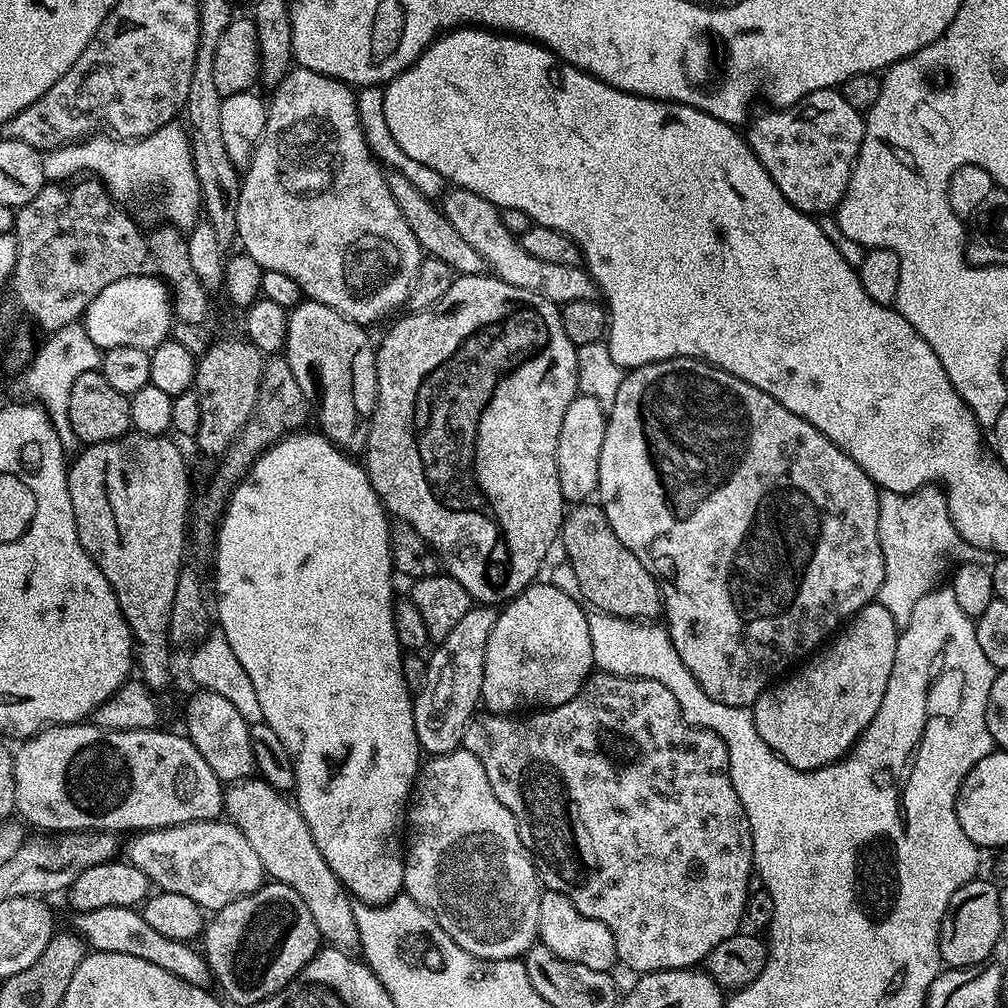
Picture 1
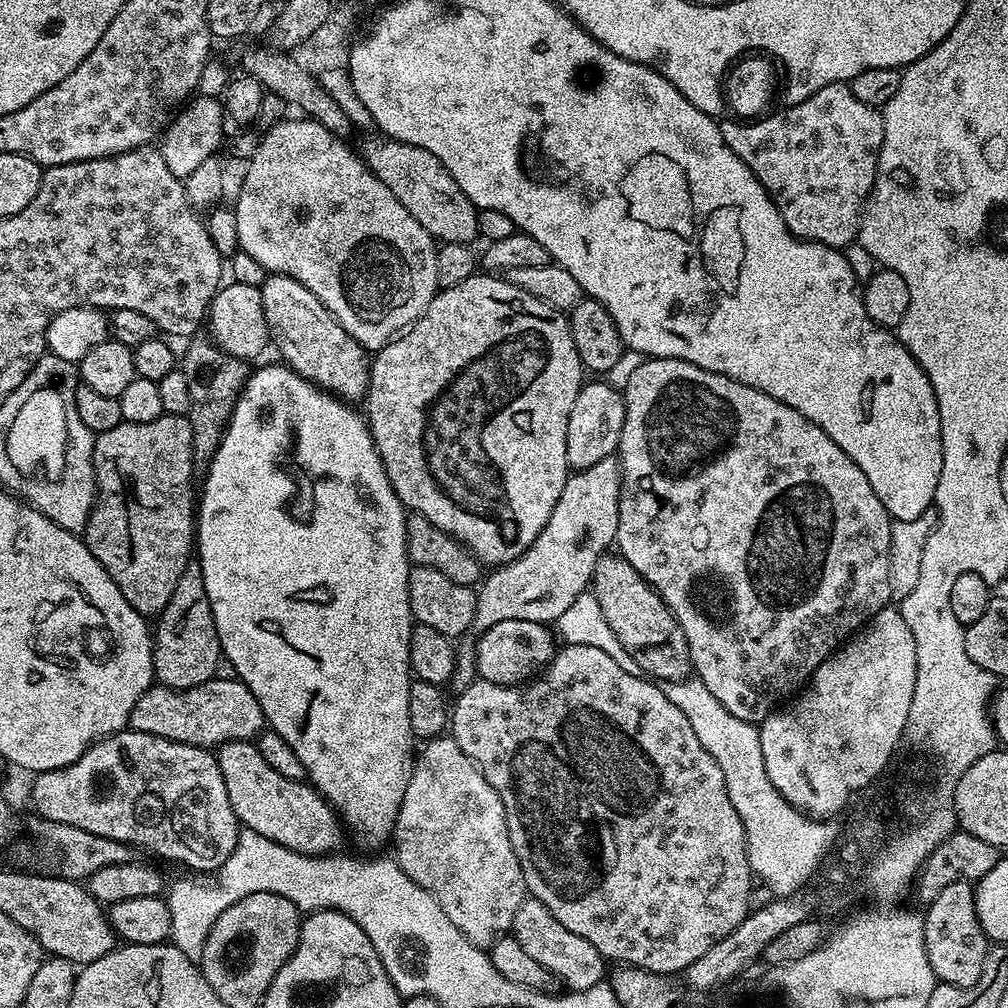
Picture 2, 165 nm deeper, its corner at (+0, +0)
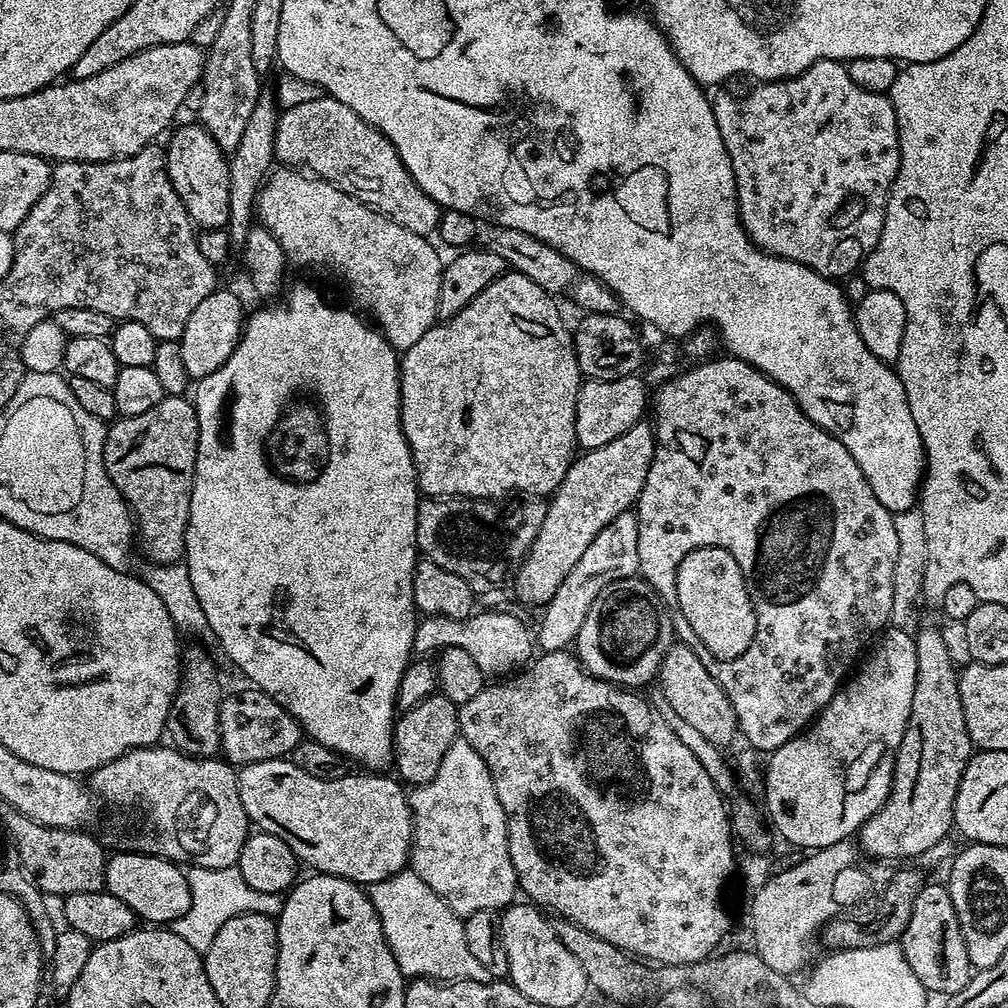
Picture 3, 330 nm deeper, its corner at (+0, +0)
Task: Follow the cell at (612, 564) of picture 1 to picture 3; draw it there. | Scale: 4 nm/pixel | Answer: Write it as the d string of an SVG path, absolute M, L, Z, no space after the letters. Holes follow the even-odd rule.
M679 642L669 646L662 658L659 684L659 695L666 702L670 702L670 710L674 710L674 714L684 719L689 726L694 726L698 734L702 734L717 746L725 746L724 744L730 743L732 739L737 739L734 706L730 706L730 698L726 698L710 670L702 666L702 658L697 649Z

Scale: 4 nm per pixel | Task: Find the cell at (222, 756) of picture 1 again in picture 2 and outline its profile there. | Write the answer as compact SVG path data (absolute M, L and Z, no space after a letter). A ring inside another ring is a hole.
M231 740L215 749L218 770L222 770L222 782L226 782L226 794L230 794L230 806L241 825L250 830L258 830L262 838L270 838L282 846L303 856L326 856L337 851L336 848L346 837L346 829L335 808L307 782L282 778L266 763L266 758L257 750L251 740Z

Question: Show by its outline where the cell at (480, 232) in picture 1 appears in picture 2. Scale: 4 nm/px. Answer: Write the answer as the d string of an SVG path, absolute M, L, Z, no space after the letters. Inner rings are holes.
M379 138L368 140L364 144L362 159L364 164L386 186L390 186L390 194L414 214L414 218L423 226L433 240L437 242L471 245L478 236L477 207L462 194L458 182L450 178L448 171L430 154L430 150L422 150L418 146L410 146L401 140Z

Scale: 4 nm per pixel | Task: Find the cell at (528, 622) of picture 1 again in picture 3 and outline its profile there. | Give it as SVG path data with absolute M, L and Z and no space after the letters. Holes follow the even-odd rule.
M474 612L466 619L452 619L445 616L427 616L423 617L416 625L414 630L414 642L412 651L416 654L428 654L424 652L435 653L442 648L450 646L462 646L474 662L478 662L478 670L482 670L485 677L488 678L508 678L521 671L533 659L534 656L534 636L523 622L512 614L504 612Z

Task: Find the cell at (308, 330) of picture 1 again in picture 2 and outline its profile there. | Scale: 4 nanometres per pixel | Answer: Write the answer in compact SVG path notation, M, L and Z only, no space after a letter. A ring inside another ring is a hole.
M265 275L263 284L260 285L262 309L266 316L266 326L269 327L271 347L280 351L279 359L293 368L302 378L316 384L333 396L339 396L345 402L363 401L368 394L368 369L370 367L369 353L357 340L337 322L324 306L298 282L289 276Z

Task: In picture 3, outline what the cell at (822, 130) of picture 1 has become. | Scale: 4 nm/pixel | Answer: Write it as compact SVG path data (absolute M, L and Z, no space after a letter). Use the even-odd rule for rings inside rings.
M819 60L802 74L789 76L787 80L760 82L752 87L756 88L750 89L745 96L731 96L728 92L720 92L712 100L714 122L718 122L718 134L722 134L722 142L726 146L734 170L736 204L740 208L740 220L748 232L748 239L753 240L756 247L761 248L763 252L793 260L802 266L810 266L810 270L823 276L841 278L840 276L850 275L855 268L857 271L863 265L864 257L876 248L884 225L888 192L892 189L892 183L900 169L898 122L891 100L885 94L870 93L869 90L855 85L847 67L839 60Z

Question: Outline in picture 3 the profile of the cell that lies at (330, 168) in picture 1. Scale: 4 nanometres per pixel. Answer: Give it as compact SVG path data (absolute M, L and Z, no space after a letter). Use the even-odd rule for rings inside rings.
M292 166L277 167L267 177L259 191L255 211L262 227L278 238L278 246L282 246L285 261L289 265L297 264L300 268L325 268L333 272L344 283L349 298L357 304L355 307L365 308L360 309L365 313L372 312L371 319L397 353L403 354L410 346L414 346L414 342L418 342L418 338L422 338L422 334L426 334L426 330L437 323L442 259L431 244L431 239L406 230L389 216L338 190L338 186L327 184L325 180Z

